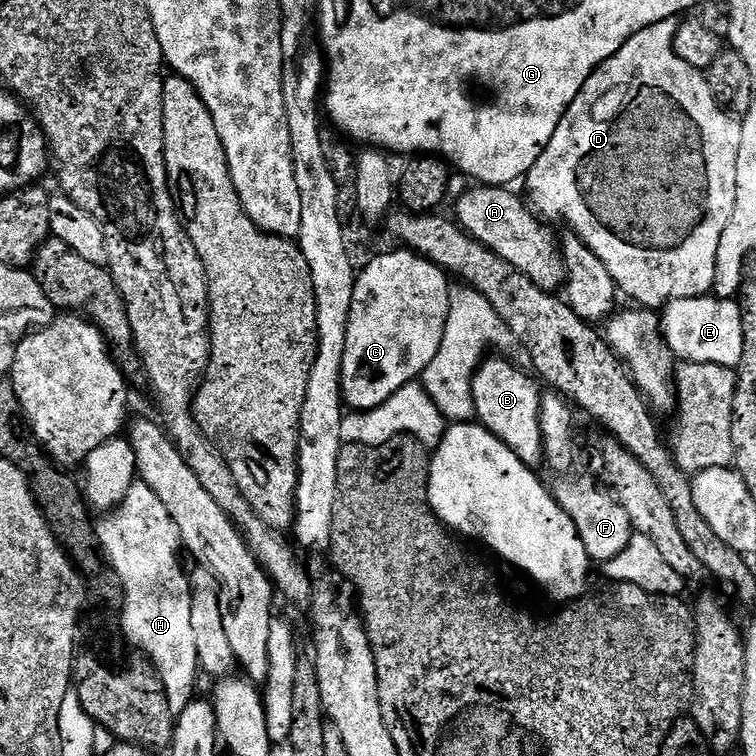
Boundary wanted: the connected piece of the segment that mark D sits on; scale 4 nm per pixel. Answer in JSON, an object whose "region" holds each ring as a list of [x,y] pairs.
{"region":[[[672,17],[647,27],[631,36],[614,55],[600,64],[592,72],[586,86],[579,91],[578,97],[574,98],[572,105],[567,108],[567,114],[559,123],[558,130],[554,130],[549,147],[543,151],[524,179],[531,207],[549,221],[566,221],[571,227],[569,229],[604,263],[606,270],[610,270],[610,274],[619,282],[619,291],[623,295],[625,292],[630,299],[640,303],[637,305],[648,310],[660,310],[674,300],[706,296],[713,291],[716,283],[718,242],[722,242],[722,230],[726,230],[726,222],[730,222],[730,214],[734,214],[736,201],[736,167],[739,143],[742,142],[740,120],[716,105],[707,77],[699,69],[683,62],[673,51],[673,38],[679,25],[679,19]]]}

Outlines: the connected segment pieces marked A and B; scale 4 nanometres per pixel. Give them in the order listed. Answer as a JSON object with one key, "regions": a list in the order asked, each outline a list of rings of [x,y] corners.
{"regions":[[[[472,186],[469,192],[467,189],[455,201],[455,219],[473,240],[486,245],[494,254],[510,262],[510,266],[526,274],[544,291],[555,293],[556,287],[559,284],[561,287],[566,280],[564,257],[558,247],[558,240],[552,237],[551,230],[547,228],[549,225],[542,222],[541,217],[512,191],[508,186]]],[[[485,359],[473,374],[475,419],[490,429],[503,444],[510,446],[520,461],[536,466],[536,463],[541,463],[544,454],[544,439],[540,429],[541,385],[531,375],[528,377],[526,373],[519,372],[510,361],[490,359]]]]}

